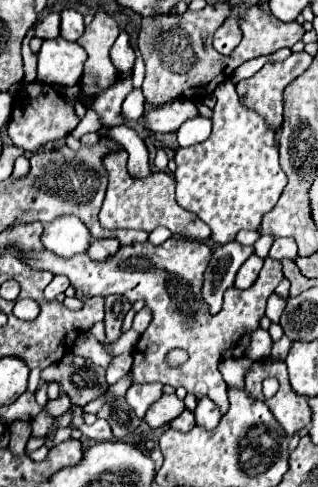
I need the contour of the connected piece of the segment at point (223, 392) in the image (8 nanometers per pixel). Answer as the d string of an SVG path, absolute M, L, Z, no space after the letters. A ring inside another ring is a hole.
M170 238L160 246L154 246L150 242L122 246L118 254L106 258L104 262L94 262L86 254L66 260L46 250L32 256L32 266L38 270L50 270L52 274L68 276L76 288L76 294L82 298L117 294L126 297L131 304L144 300L146 308L152 310L152 322L132 350L132 382L160 382L174 388L184 386L196 398L208 396L214 404L218 404L220 412L226 414L228 386L218 366L226 358L242 358L246 354L246 348L250 346L250 332L260 326L266 310L266 300L284 276L282 264L278 260L266 258L256 282L246 290L238 290L234 286L228 288L224 292L222 310L210 316L210 308L202 304L202 276L208 268L210 256L212 250L204 242ZM172 348L184 348L190 354L190 360L178 368L170 368L164 356Z

